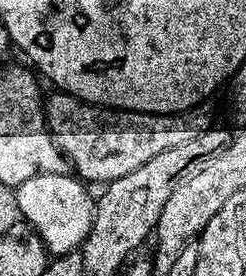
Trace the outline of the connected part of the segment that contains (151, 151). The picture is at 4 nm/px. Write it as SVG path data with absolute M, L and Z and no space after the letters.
M67 92L52 93L56 94L47 95L44 103L48 131L75 177L88 184L107 184L134 172L134 168L142 168L142 164L146 164L146 160L154 160L158 152L186 144L213 129L215 122L212 121L216 118L207 101L174 114L151 114L85 102Z

